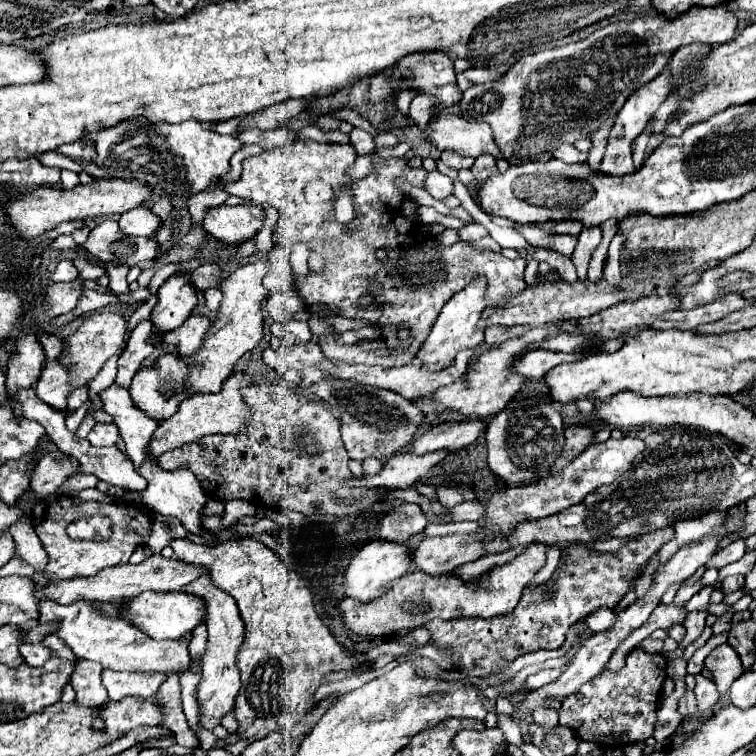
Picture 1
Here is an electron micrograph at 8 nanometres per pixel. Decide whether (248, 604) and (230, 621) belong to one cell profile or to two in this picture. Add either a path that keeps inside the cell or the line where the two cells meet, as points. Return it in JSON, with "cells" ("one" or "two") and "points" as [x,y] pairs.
{"cells":"two","points":[[213,584],[216,584],[222,591],[225,591],[236,600],[241,618],[245,623],[244,642],[240,645],[237,660]]}

